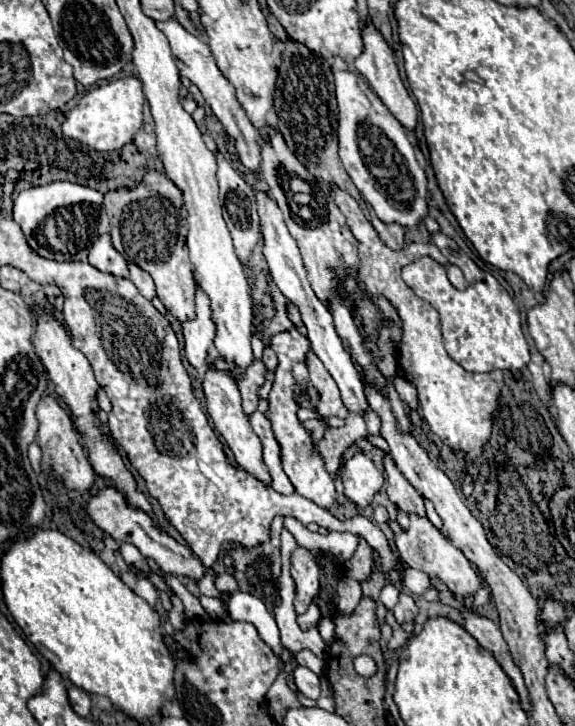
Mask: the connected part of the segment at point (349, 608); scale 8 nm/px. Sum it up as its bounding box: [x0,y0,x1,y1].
[337,577,362,613]

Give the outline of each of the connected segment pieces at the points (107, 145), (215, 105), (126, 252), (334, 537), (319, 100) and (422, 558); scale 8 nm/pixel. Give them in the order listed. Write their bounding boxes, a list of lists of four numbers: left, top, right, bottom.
[[61,78,143,152],[157,18,261,172],[105,170,195,324],[285,518,359,562],[275,40,405,250],[392,514,481,596]]

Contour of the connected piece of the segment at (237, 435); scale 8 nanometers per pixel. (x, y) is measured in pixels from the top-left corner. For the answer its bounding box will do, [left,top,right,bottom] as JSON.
[203,356,271,484]

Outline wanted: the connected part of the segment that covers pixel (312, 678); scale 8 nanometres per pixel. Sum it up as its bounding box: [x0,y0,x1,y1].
[293,666,321,700]

